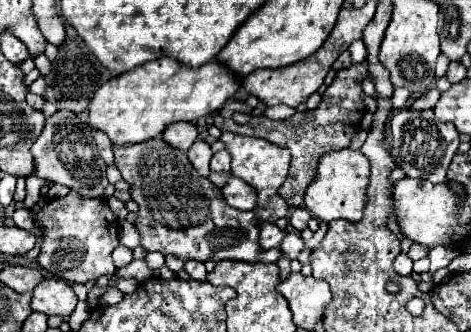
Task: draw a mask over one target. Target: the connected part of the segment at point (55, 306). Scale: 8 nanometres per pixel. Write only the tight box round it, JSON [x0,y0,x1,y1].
[32,278,76,316]

